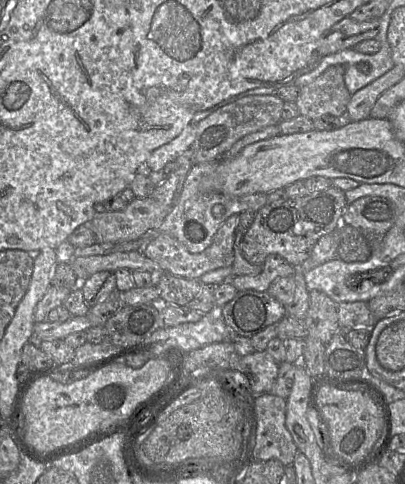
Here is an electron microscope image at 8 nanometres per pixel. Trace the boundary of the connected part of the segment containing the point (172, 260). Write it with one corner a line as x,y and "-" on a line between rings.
233,214
227,218
216,232
211,245
200,253
191,253
186,246
169,234
159,234
144,243
142,253
157,262
164,272
189,279
200,279
206,272
232,266
235,230
238,222
239,214

